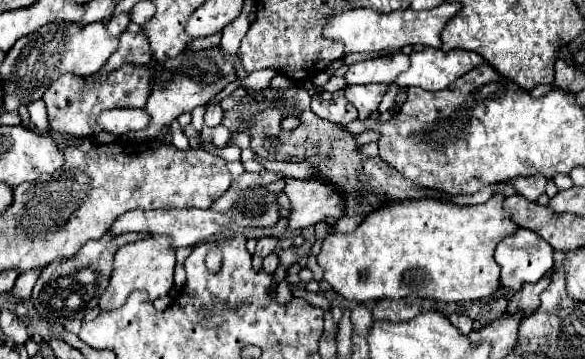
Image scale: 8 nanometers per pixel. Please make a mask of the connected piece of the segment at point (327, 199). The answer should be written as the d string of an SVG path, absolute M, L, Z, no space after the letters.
M285 179L285 195L291 201L289 227L305 229L343 215L341 197L317 179Z

